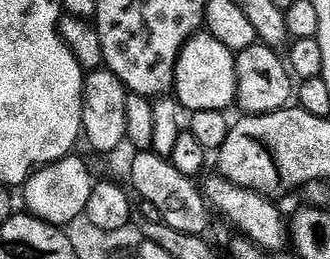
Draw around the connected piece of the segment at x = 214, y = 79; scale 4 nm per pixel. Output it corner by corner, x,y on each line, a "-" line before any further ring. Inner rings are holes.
207,33
194,35
177,57
174,99
188,113
196,111
227,112
227,107
236,103
236,60
233,52
227,51
212,35

